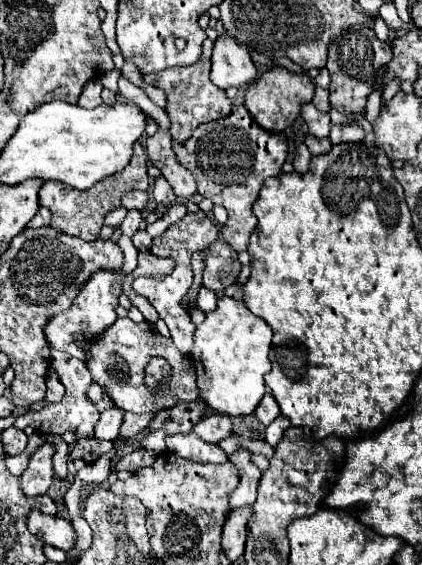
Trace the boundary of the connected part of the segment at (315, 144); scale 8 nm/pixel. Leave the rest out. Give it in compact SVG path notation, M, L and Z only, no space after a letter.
M307 136L305 144L307 144L307 148L313 152L313 156L319 156L319 154L325 154L325 152L331 150L331 142L329 142L329 140L319 140L319 138L315 138L315 136Z

